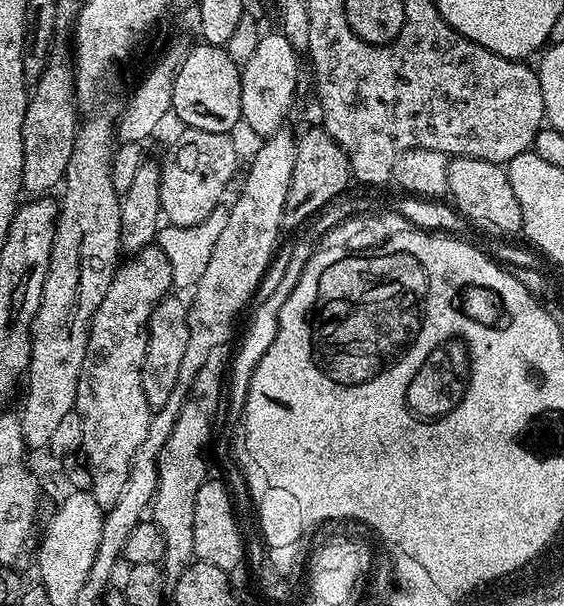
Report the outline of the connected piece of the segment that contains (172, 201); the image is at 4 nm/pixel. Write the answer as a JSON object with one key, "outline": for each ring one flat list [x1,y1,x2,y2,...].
{"outline":[[186,128,174,140,174,145,166,152,166,157,161,157,160,167,162,169,162,181,160,182,160,202,162,203,163,217,169,223,176,226,196,226,196,222,204,222,204,218,208,218,208,214,212,214,212,210,216,210,223,203,222,195,226,192,226,187,230,184,230,179,234,176,234,171,238,168,238,148,234,145,233,135,224,132,209,132,208,130,196,130,195,128]]}

